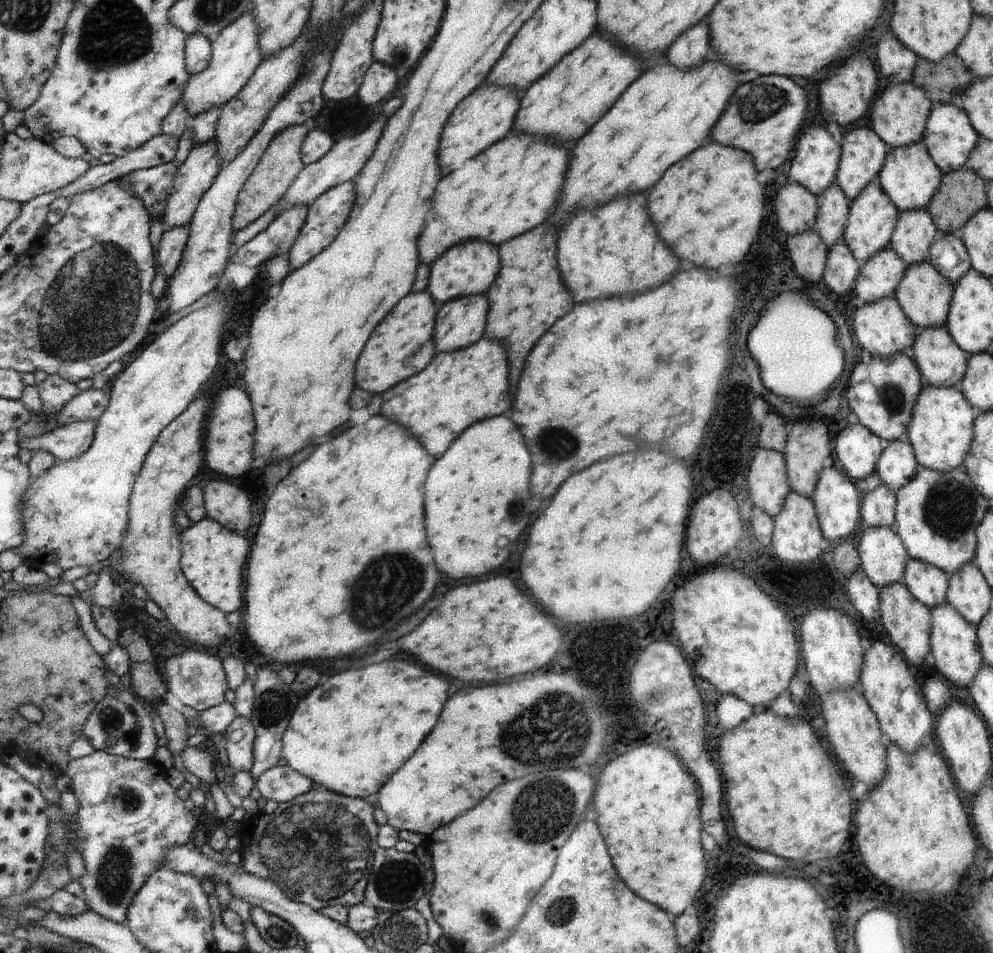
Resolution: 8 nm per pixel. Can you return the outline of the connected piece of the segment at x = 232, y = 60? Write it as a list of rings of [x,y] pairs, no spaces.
[[[253,11],[244,14],[213,38],[213,56],[211,66],[197,76],[190,77],[186,92],[181,102],[187,108],[189,117],[209,112],[211,108],[224,107],[235,96],[239,95],[257,67],[266,59],[259,44],[259,24],[255,22]]]

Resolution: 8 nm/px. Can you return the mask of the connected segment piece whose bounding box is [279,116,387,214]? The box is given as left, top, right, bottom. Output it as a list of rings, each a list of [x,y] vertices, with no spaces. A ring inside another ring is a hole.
[[[381,116],[381,120],[369,124],[367,130],[363,130],[361,134],[351,136],[351,138],[343,138],[341,142],[337,142],[331,148],[331,152],[327,156],[321,158],[321,160],[317,160],[313,164],[306,165],[299,173],[296,181],[291,185],[291,188],[287,190],[287,194],[280,200],[282,210],[279,214],[285,212],[285,210],[291,210],[295,206],[308,206],[312,202],[315,202],[319,196],[323,196],[325,192],[345,184],[347,180],[353,180],[363,170],[363,166],[367,164],[367,160],[371,158],[371,154],[375,152],[375,146],[379,142],[381,134],[383,134],[385,122],[387,122],[387,118]]]

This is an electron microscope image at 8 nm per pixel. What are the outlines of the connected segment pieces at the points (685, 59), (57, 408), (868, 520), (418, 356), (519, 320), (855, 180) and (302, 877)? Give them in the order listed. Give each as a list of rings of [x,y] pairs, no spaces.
[[[701,22],[691,30],[683,32],[683,36],[671,44],[671,48],[667,50],[667,58],[671,60],[671,64],[679,64],[679,68],[687,68],[701,64],[707,52],[709,52],[707,26]]]
[[[48,375],[37,385],[47,413],[60,413],[71,400],[75,400],[81,394],[75,383],[59,375]]]
[[[880,482],[873,490],[865,492],[859,500],[859,514],[866,526],[885,526],[893,530],[895,495],[887,484]]]
[[[413,292],[401,300],[399,306],[395,306],[395,312],[391,312],[391,316],[379,324],[375,336],[371,336],[367,342],[355,374],[357,386],[381,396],[383,392],[423,372],[436,355],[434,332],[439,307],[427,292]]]
[[[543,224],[511,242],[503,242],[500,256],[502,267],[499,276],[486,294],[489,297],[489,315],[485,336],[495,336],[495,340],[503,340],[501,344],[507,344],[511,352],[511,384],[517,388],[527,356],[539,338],[549,332],[569,308],[573,308],[575,300],[559,272],[557,228],[551,224]]]
[[[851,126],[843,132],[843,140],[840,144],[841,154],[835,170],[834,182],[841,188],[848,201],[857,198],[857,194],[869,184],[874,182],[877,172],[881,170],[881,164],[887,156],[888,146],[871,130],[869,126]]]
[[[316,787],[311,792],[297,796],[293,800],[278,803],[278,807],[270,814],[260,812],[259,814],[250,816],[247,820],[242,822],[240,832],[238,833],[240,840],[239,852],[241,853],[241,867],[245,872],[249,874],[255,874],[259,878],[269,878],[269,880],[275,880],[286,893],[291,900],[299,901],[300,903],[308,904],[317,911],[320,911],[323,907],[343,905],[348,907],[354,907],[358,904],[365,902],[366,900],[366,888],[368,885],[369,876],[373,872],[373,860],[375,860],[374,854],[379,850],[378,834],[380,830],[379,824],[375,822],[375,816],[373,816],[373,806],[370,802],[362,798],[349,798],[342,794],[337,794],[331,789]]]

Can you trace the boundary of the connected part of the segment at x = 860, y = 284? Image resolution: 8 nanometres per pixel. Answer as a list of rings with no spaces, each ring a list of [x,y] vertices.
[[[883,248],[869,260],[856,260],[859,274],[852,284],[851,293],[861,298],[864,304],[881,298],[893,297],[893,290],[903,278],[906,264],[891,250]]]

